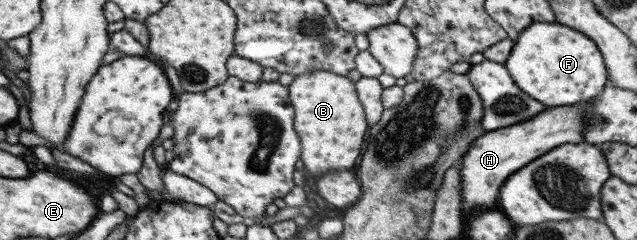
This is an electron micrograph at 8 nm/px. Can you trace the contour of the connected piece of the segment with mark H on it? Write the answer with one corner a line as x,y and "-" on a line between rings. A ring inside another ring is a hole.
587,104
571,106
571,108
549,108
543,114
535,116
533,120
527,120
523,124
515,124
515,126
509,126
509,128
503,127
494,131
486,131
479,138
476,138
460,161
460,175
462,176
461,212
463,212
463,215
469,217
473,213
497,207
497,200
500,188
503,186
503,180
507,180
513,172
517,172
519,168
523,168
529,162
533,162
541,154
547,154
551,148
561,146
561,144
579,144
579,142
583,142
583,130
585,130
583,112
585,112
585,108
587,108

